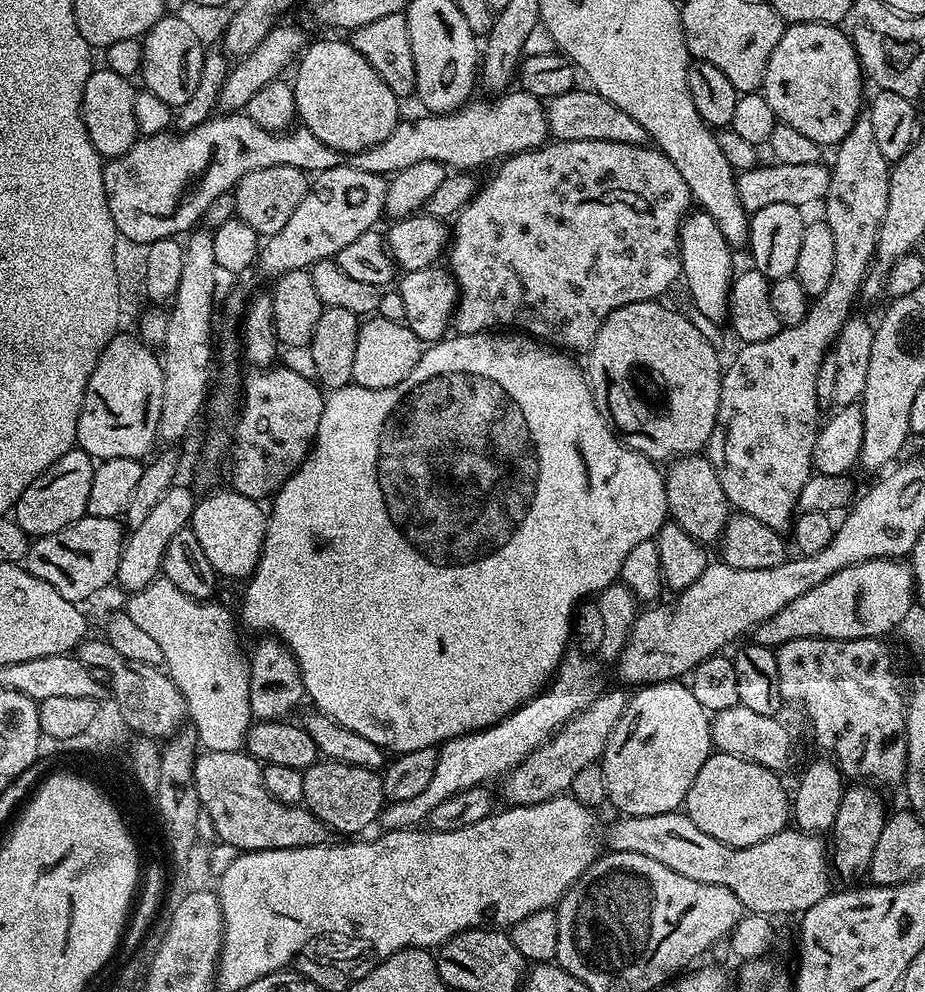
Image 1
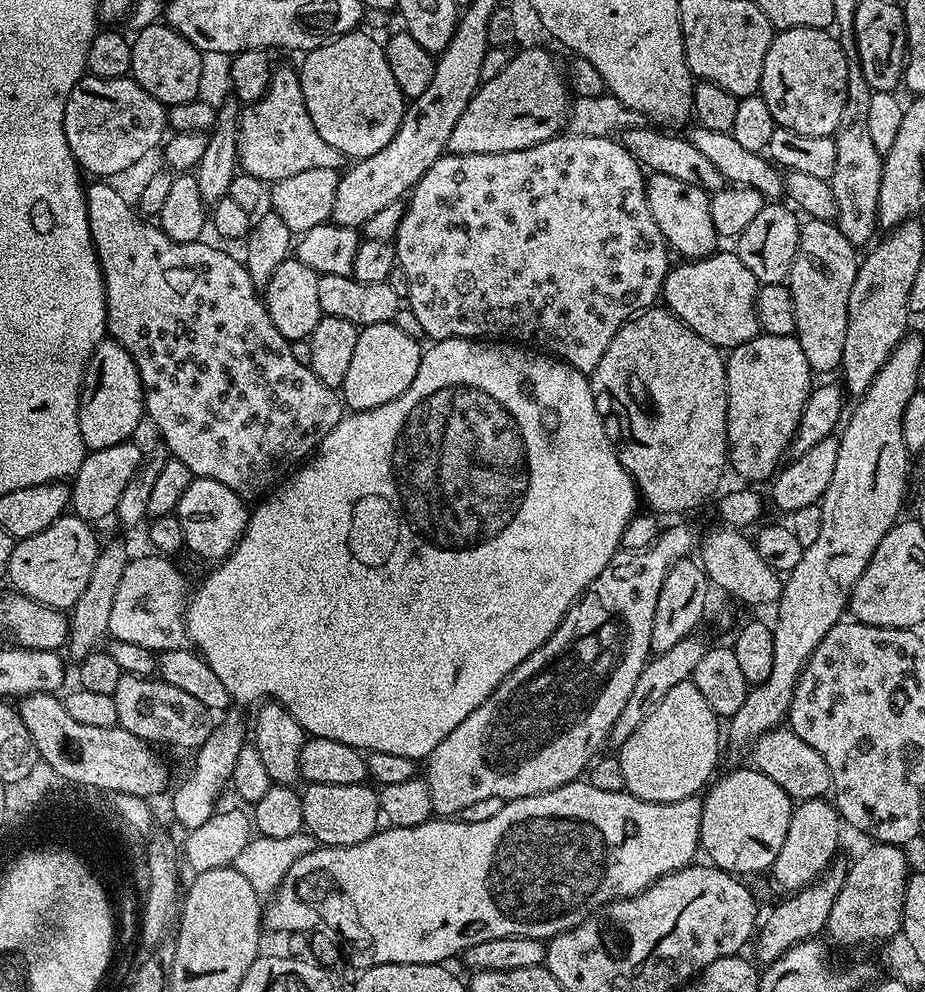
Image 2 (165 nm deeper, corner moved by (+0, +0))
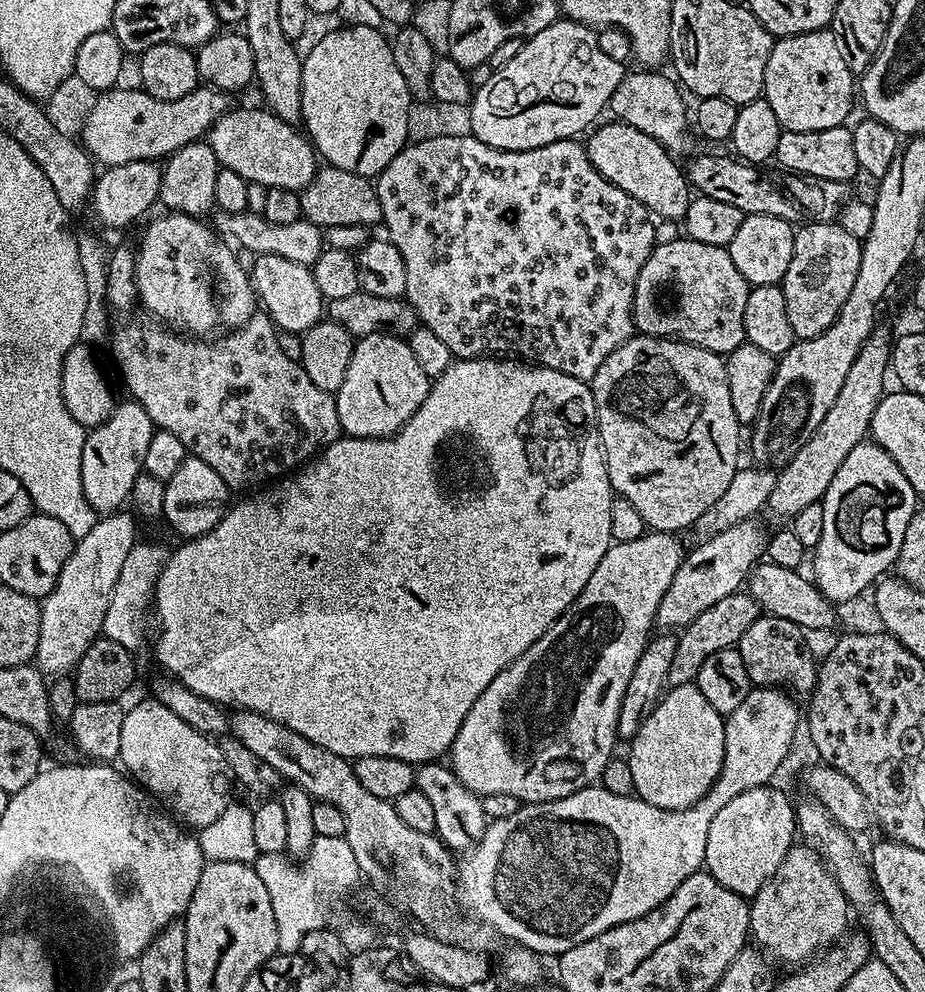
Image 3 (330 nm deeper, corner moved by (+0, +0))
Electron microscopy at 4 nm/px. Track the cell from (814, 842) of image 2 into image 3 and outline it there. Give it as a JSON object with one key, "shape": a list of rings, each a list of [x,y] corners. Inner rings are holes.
{"shape":[[[803,842],[793,843],[786,858],[782,858],[782,866],[778,866],[776,873],[764,883],[762,890],[758,890],[758,894],[751,897],[748,913],[750,914],[748,930],[755,947],[769,961],[777,960],[780,964],[792,964],[788,966],[803,965],[817,954],[831,948],[849,931],[848,899],[842,894],[838,882],[832,877],[832,871],[825,866],[824,859],[821,858],[819,852],[815,848],[809,848]]]}

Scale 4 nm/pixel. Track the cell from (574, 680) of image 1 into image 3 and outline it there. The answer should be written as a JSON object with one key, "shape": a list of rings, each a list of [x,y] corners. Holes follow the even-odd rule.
{"shape":[[[648,530],[643,536],[634,538],[630,542],[613,542],[606,550],[606,554],[602,554],[602,562],[598,562],[594,574],[590,574],[590,582],[583,585],[582,594],[578,594],[574,603],[548,627],[546,634],[542,634],[538,642],[534,642],[534,646],[530,646],[530,650],[526,650],[514,663],[506,666],[506,670],[502,670],[498,678],[494,678],[494,682],[490,682],[490,686],[486,686],[486,690],[478,694],[478,702],[470,706],[470,714],[466,714],[458,734],[452,737],[450,767],[462,782],[462,786],[466,786],[479,797],[486,794],[514,794],[514,798],[518,798],[524,804],[545,804],[551,800],[566,798],[599,781],[606,762],[613,759],[615,752],[612,751],[615,750],[616,743],[618,743],[616,727],[618,726],[618,710],[622,710],[622,694],[626,694],[630,674],[634,674],[634,666],[638,658],[642,658],[642,650],[648,644],[658,606],[674,574],[678,574],[678,566],[684,561],[686,548],[680,545],[680,539],[679,535],[671,532]]]}

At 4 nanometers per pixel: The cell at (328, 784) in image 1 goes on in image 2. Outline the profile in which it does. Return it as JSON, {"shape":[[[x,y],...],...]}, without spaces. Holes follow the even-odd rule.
{"shape":[[[367,783],[356,785],[307,785],[300,792],[302,798],[302,818],[304,828],[310,833],[317,845],[337,848],[338,846],[354,846],[358,842],[366,842],[378,831],[382,820],[380,797],[375,787],[368,788]]]}

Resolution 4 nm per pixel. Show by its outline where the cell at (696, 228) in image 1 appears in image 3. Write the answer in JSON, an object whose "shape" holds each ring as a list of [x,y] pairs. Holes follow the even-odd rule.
{"shape":[[[611,123],[593,127],[587,137],[589,140],[586,140],[588,157],[598,174],[642,202],[642,206],[653,217],[661,221],[683,221],[690,199],[690,185],[685,169],[681,165],[679,168],[676,165],[679,163],[673,159],[668,149],[650,138],[650,134],[642,134],[642,130],[634,130],[634,126],[629,124]]]}

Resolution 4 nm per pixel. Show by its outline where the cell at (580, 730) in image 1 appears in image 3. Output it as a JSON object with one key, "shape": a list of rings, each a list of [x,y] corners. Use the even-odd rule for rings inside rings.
{"shape":[[[744,590],[714,602],[714,606],[710,606],[710,610],[702,610],[702,614],[698,614],[698,618],[694,618],[694,622],[690,622],[679,633],[674,650],[674,663],[670,665],[670,674],[666,674],[667,687],[677,688],[683,684],[693,683],[698,670],[702,670],[702,662],[706,662],[706,658],[710,658],[710,654],[718,654],[718,650],[737,647],[742,634],[746,634],[748,627],[761,614],[756,600]]]}

